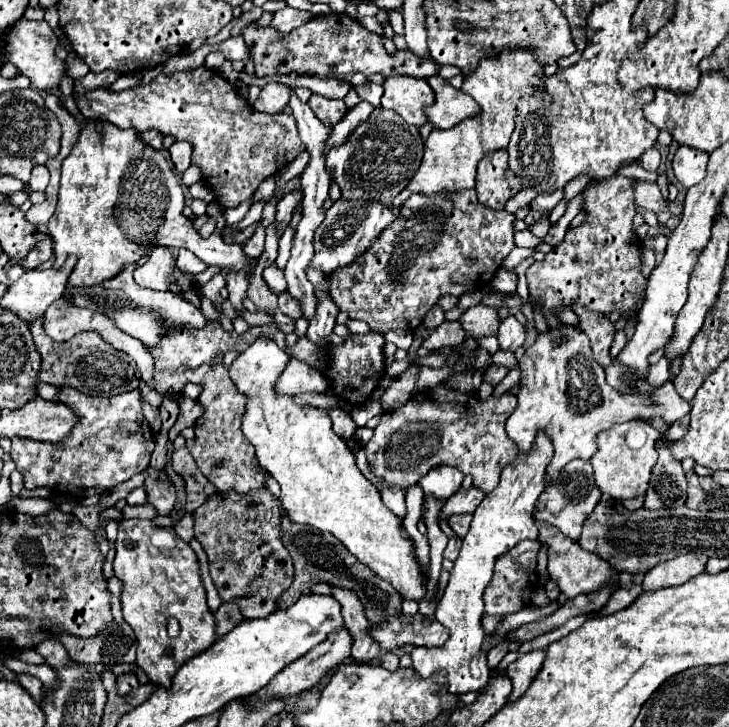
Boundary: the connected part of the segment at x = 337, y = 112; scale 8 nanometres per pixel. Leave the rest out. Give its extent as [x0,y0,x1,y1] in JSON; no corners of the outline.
[308,93,346,125]

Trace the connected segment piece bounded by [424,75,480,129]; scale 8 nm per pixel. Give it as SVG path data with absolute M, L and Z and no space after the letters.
M438 75L428 77L426 81L436 93L434 103L424 109L424 115L428 117L428 121L434 127L450 129L450 127L458 125L464 117L472 117L472 115L480 113L476 101L472 97L468 97L460 89L454 89L450 83L440 79Z

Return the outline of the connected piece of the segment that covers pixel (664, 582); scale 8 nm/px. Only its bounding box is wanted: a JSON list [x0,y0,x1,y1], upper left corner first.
[644,553,706,591]

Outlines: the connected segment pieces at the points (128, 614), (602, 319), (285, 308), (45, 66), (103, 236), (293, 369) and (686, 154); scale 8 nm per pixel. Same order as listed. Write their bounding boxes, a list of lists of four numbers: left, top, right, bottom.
[[112,519,214,687],[570,305,616,367],[278,293,302,321],[2,19,66,91],[48,119,258,287],[276,359,328,395],[672,145,708,189]]

